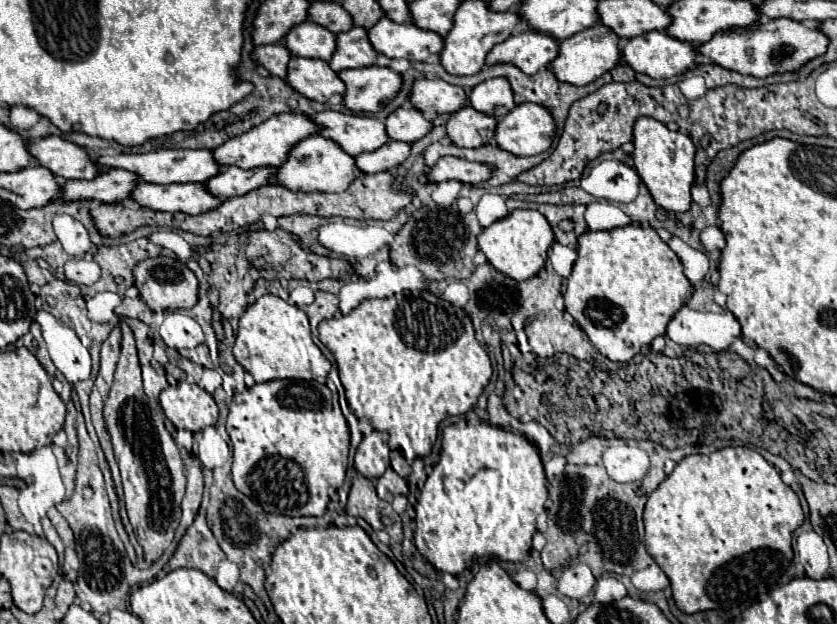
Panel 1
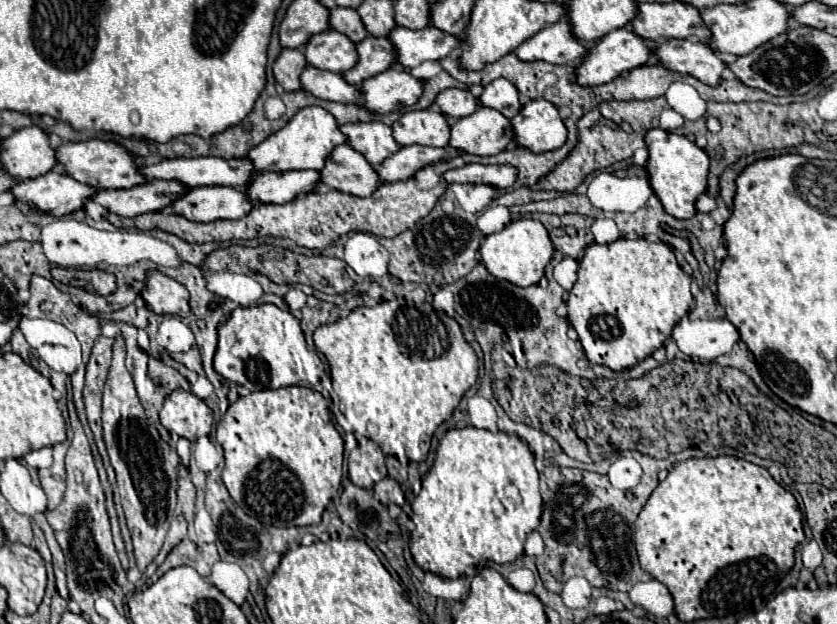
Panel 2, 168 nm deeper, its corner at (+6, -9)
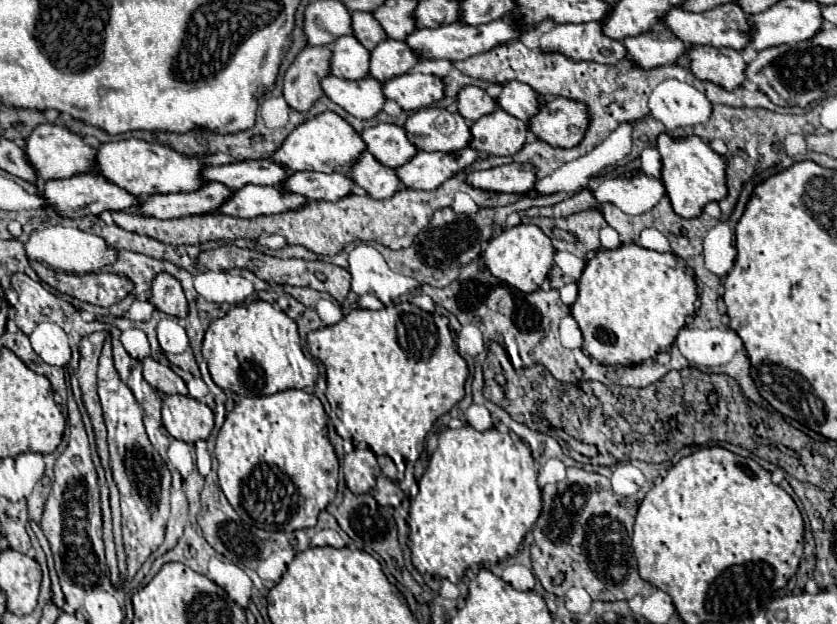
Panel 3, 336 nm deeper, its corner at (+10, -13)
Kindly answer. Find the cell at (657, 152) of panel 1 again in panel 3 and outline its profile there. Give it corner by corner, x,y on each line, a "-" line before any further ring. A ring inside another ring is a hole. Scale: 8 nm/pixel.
662,133
658,137
658,151
662,155
662,179
672,207
678,215
686,219
698,217
704,211
706,203
722,201
726,197
726,159
714,153
706,141
696,135
672,139

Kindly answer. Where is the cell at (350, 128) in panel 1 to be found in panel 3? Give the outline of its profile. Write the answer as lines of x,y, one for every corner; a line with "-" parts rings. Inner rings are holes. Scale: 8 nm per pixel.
380,123
376,127
370,127
360,133
364,143
368,145
368,151
386,167
396,169
398,165
404,165
418,153
416,145
408,139
408,133
404,127

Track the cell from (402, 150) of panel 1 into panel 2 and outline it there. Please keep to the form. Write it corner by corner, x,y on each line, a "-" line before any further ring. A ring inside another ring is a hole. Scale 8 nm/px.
408,145
400,147
394,157
388,157
382,161
382,165
376,167
378,177
382,181
406,181
410,179
420,167
434,165
436,161
444,161
458,155
456,149
434,149
434,147
424,147
424,145

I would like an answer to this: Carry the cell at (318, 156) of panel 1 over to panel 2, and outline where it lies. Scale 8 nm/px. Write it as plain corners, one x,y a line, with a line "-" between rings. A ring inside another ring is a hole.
338,145
338,149
326,157
326,165
320,171
320,183
354,197
368,197
382,181
362,153
348,145

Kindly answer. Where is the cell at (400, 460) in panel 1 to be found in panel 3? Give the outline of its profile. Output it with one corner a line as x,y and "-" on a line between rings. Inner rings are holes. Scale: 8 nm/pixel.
380,455
380,457
378,457
378,463
380,463
382,473
384,473
388,479
396,481
396,465
394,461
390,461
390,457
386,457
386,455

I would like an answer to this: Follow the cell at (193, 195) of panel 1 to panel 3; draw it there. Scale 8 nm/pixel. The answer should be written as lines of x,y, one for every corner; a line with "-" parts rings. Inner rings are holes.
246,185
238,189
232,199
228,199
220,213
232,215
232,217
258,217
258,215
272,215
272,213
286,213
290,209
302,209
308,199
284,191
282,187
258,187
258,185

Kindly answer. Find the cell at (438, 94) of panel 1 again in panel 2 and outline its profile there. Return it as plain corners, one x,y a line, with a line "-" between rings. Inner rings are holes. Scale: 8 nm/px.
444,89
438,93
434,103
440,107
442,115
452,119
472,115
478,107
478,99
470,95
466,89

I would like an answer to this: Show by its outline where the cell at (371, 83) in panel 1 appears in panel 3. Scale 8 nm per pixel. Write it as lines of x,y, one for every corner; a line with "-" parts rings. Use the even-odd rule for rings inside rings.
406,73
384,83
384,95
404,111
418,111
444,97
444,81
436,75

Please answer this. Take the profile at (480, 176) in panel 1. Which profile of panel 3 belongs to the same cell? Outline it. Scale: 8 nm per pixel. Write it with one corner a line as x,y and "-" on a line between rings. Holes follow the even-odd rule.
500,165
486,171
474,171
466,177
472,187
494,191
494,193
516,193
526,195
536,185
534,165

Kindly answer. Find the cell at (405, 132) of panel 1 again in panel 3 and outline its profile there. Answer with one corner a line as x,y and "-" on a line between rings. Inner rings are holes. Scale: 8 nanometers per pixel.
428,107
428,109
420,109
416,113
412,113
406,121
406,131
410,141
414,141
414,145
422,151
458,151
464,149
470,141
472,141
472,133
470,133
470,125
466,125
466,119
460,113
448,113
442,107

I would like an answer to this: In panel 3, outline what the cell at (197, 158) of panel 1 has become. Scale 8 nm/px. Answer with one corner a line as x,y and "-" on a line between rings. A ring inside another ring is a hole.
270,159
230,163
230,165
220,165
220,167
210,167
204,171
206,181
224,183
234,191
246,185
280,185
286,181
286,177
288,177
286,167

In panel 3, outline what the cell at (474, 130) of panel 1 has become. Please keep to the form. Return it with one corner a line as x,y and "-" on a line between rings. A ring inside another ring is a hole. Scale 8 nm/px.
498,107
494,113
472,125
474,139
470,147
488,155
514,155
526,143
528,133
530,129
526,127
526,121
518,121
514,115

